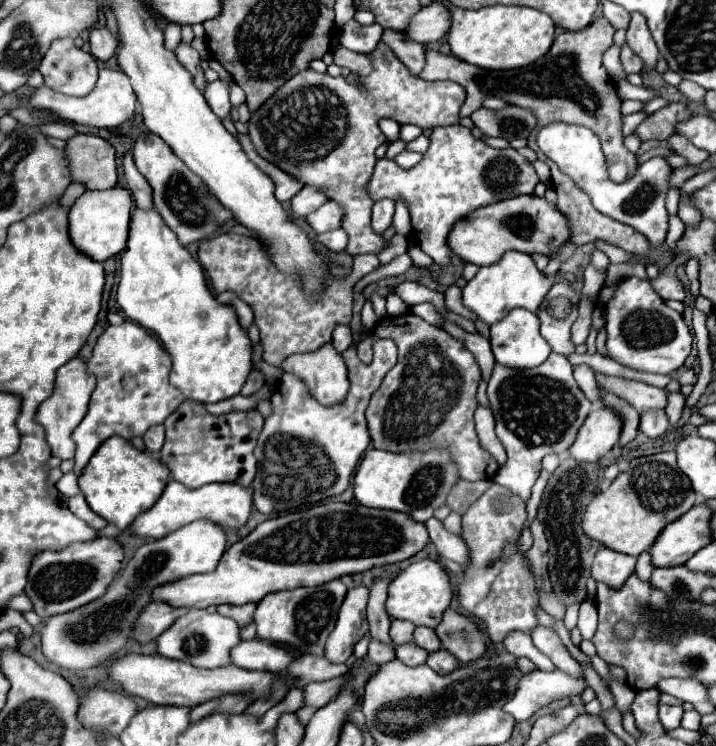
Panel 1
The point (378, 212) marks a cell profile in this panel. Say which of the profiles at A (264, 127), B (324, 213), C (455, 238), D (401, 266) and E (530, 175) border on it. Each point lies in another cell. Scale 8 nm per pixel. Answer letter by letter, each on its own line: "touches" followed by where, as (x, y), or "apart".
A: touches (371, 221)
B: apart
C: apart
D: apart
E: touches (385, 198)

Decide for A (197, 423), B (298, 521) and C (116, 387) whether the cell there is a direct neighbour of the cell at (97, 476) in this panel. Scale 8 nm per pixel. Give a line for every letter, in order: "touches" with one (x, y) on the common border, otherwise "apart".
A: touches (165, 465)
B: apart
C: touches (99, 446)

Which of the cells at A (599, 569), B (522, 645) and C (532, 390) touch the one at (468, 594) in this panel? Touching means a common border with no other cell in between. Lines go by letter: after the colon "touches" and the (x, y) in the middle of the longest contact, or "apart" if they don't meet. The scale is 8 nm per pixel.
A: apart
B: touches (512, 631)
C: touches (510, 491)

